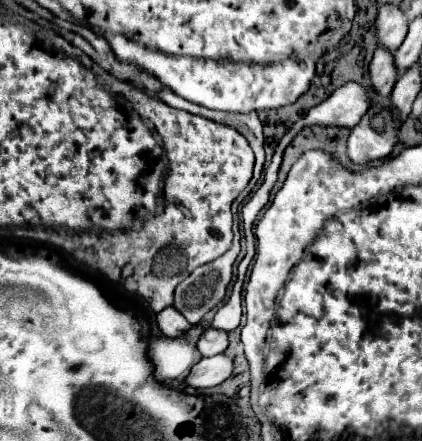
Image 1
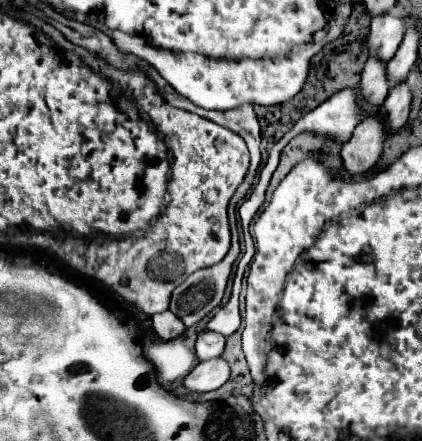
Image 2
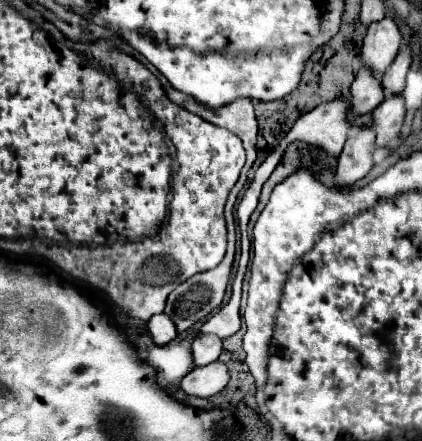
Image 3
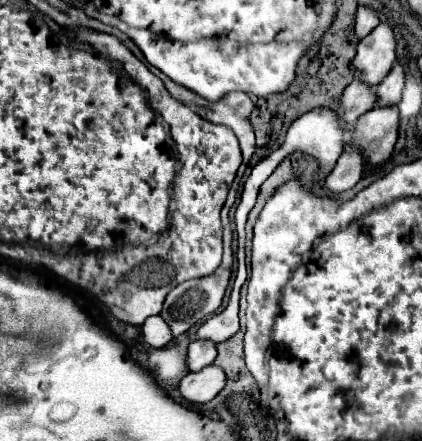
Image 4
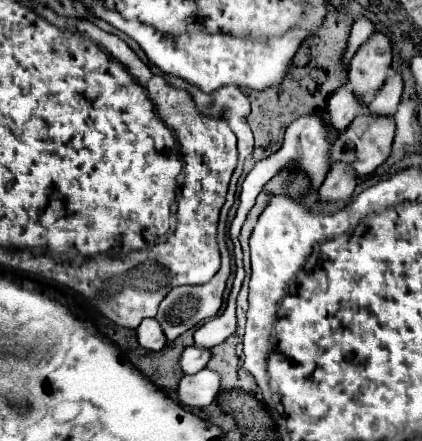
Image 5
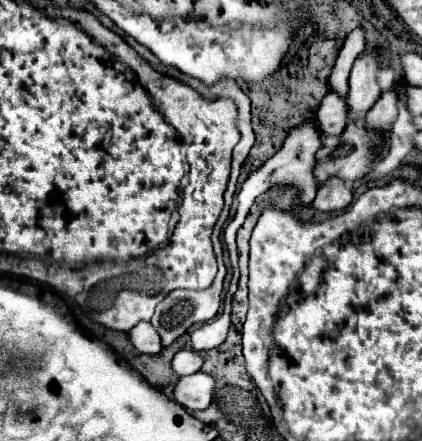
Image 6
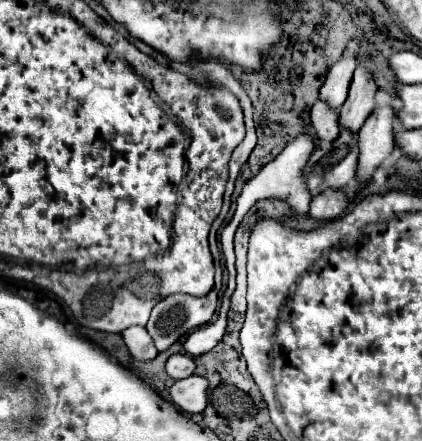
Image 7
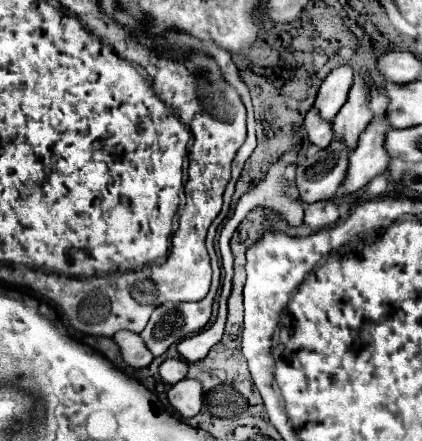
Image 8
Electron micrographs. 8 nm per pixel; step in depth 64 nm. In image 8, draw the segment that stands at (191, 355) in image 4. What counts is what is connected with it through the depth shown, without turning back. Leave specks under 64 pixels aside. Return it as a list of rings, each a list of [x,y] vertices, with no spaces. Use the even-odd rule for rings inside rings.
[[[168,358],[160,366],[160,376],[166,384],[176,384],[176,382],[184,380],[186,372],[188,372],[188,362],[180,360],[180,358]]]

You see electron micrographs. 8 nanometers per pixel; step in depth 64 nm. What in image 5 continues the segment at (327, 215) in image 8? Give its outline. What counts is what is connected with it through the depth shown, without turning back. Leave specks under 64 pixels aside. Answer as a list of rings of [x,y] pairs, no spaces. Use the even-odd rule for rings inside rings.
[[[342,162],[342,164],[334,164],[324,180],[324,184],[320,186],[320,200],[328,200],[328,202],[336,202],[336,200],[346,200],[352,196],[356,188],[356,170]]]

